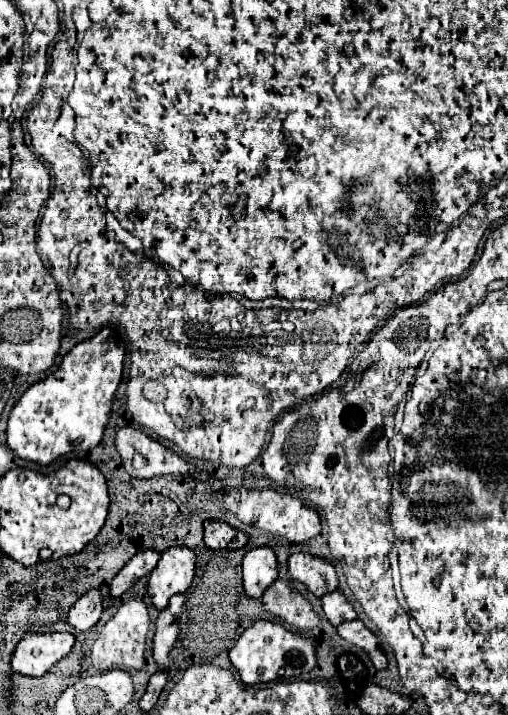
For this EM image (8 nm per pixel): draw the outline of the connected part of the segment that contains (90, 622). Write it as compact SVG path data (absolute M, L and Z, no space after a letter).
M88 590L70 610L68 614L68 622L70 626L74 626L76 630L88 630L92 628L100 616L102 616L102 592L100 590Z

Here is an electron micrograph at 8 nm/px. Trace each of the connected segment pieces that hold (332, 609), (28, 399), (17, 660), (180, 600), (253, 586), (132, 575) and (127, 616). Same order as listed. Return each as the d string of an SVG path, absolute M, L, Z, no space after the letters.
M340 590L322 596L322 606L324 606L324 612L326 612L328 620L334 626L338 626L338 624L342 624L346 620L354 620L356 618L356 612L354 612L352 604L348 602L348 598Z
M104 328L94 338L76 344L70 350L70 354L64 356L60 368L48 378L32 384L22 394L20 402L12 408L8 430L6 430L8 446L12 448L12 452L24 460L36 462L40 466L48 466L64 454L88 452L90 448L98 446L112 414L112 400L122 380L122 370L124 370L124 346L116 338L112 328Z
M70 632L26 634L12 656L12 670L24 676L44 676L58 660L66 658L76 638Z
M184 594L172 596L166 610L160 612L156 620L156 636L154 636L154 660L164 670L168 668L168 654L178 640L178 618L184 610Z
M268 546L250 550L242 562L244 590L252 598L260 598L264 590L278 578L278 558Z
M144 550L144 552L138 552L118 574L116 578L112 580L112 586L110 586L110 594L112 598L120 598L128 588L132 588L142 576L150 574L156 564L158 564L158 558L160 554L156 550Z
M128 600L124 602L118 612L112 616L112 620L106 622L104 630L100 632L100 636L96 638L94 646L92 646L92 664L98 670L112 670L112 668L132 668L132 670L140 670L144 666L144 650L146 650L146 634L148 634L148 624L150 624L150 616L148 616L148 608L144 604L144 600Z

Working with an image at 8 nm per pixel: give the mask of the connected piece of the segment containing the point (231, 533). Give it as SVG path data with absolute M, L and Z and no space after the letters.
M216 520L206 522L206 532L204 532L204 544L212 550L220 548L242 548L248 542L248 534L238 532L236 528L228 524L216 524Z

